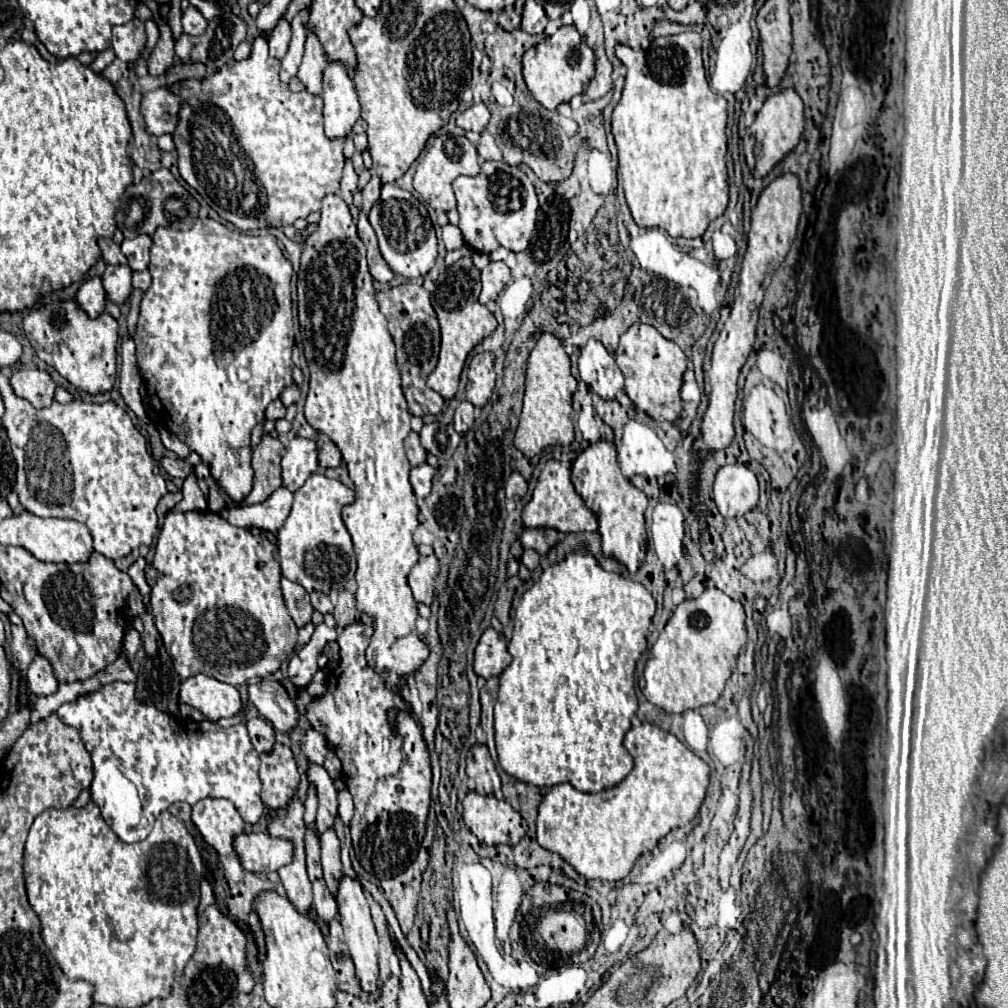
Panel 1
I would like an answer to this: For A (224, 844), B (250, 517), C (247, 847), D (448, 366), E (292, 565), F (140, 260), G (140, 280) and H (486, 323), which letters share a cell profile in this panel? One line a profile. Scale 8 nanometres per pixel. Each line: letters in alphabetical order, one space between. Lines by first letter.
A
B
C
D H
E
F
G

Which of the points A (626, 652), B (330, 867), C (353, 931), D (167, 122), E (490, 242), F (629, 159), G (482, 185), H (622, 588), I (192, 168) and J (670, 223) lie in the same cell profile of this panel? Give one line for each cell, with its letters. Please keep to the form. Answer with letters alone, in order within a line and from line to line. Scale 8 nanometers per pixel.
A H
B
C
D
E G
F J
I

